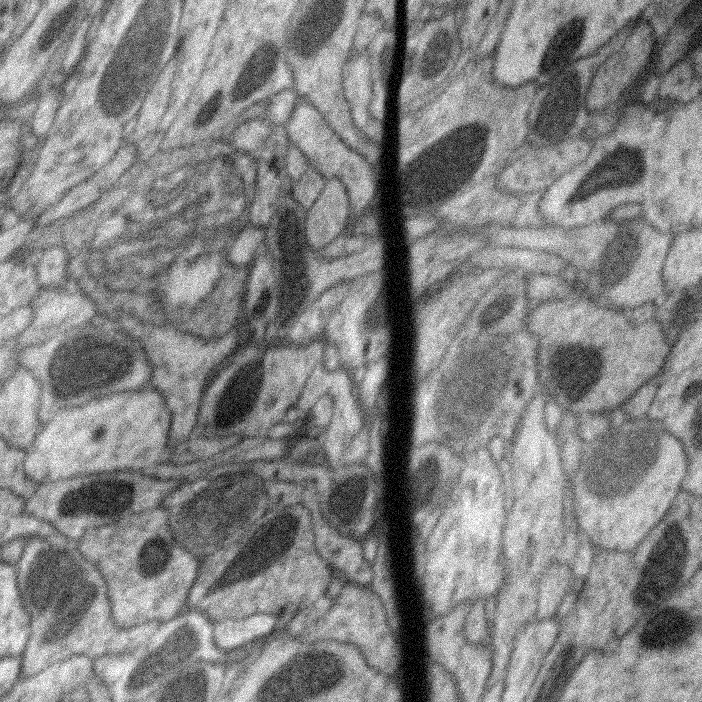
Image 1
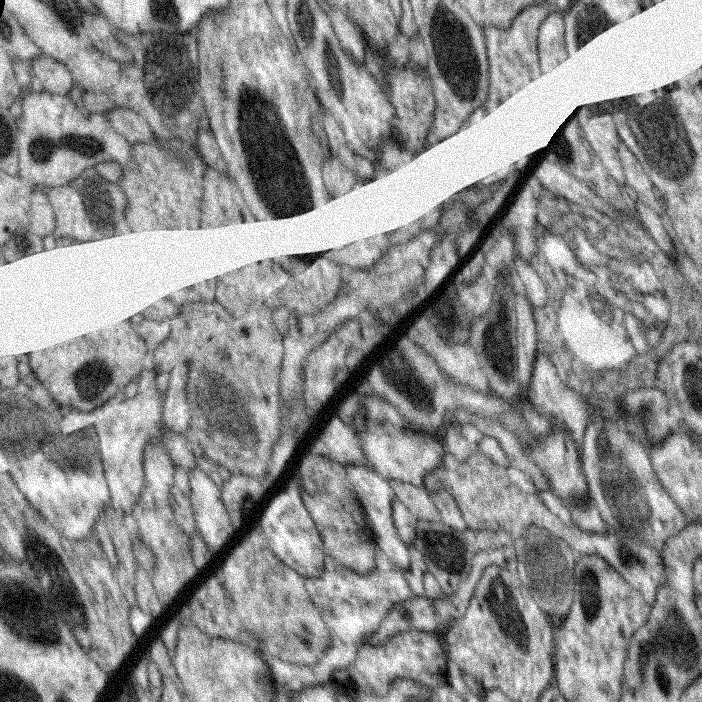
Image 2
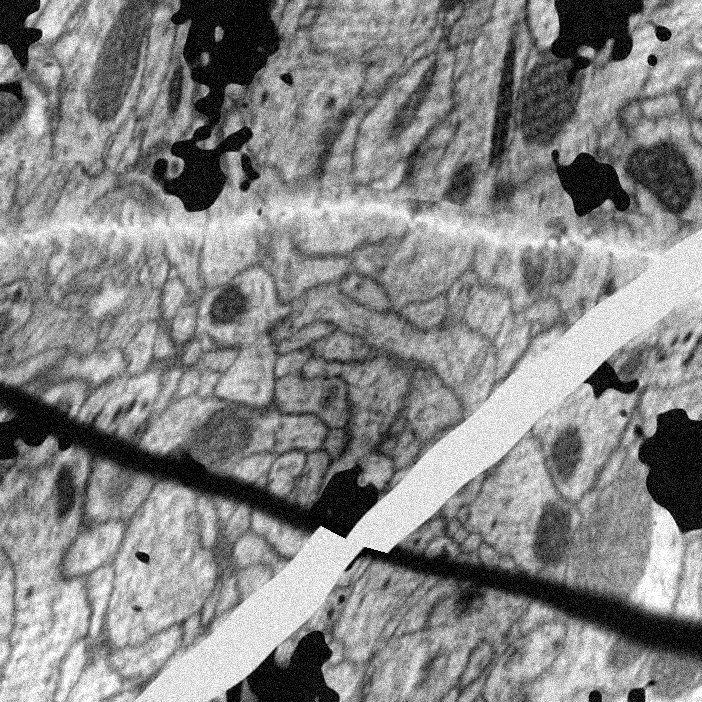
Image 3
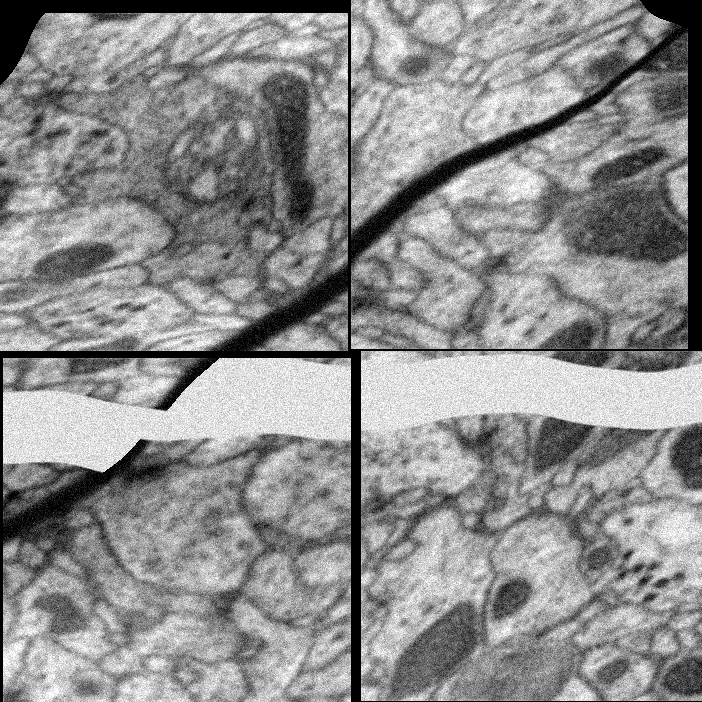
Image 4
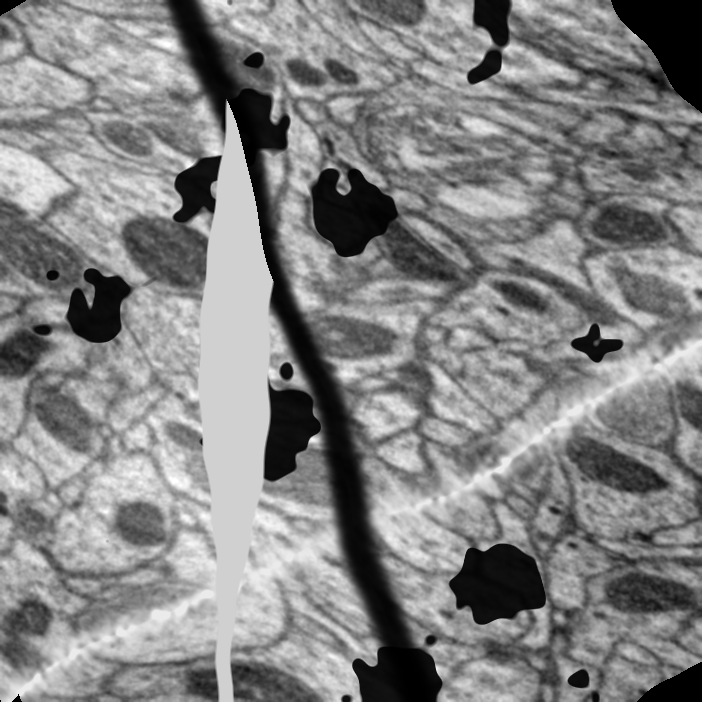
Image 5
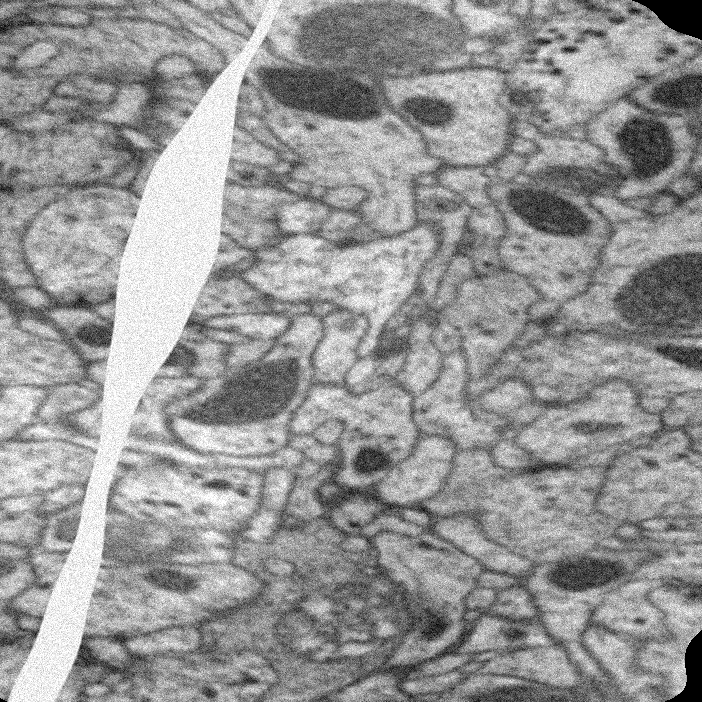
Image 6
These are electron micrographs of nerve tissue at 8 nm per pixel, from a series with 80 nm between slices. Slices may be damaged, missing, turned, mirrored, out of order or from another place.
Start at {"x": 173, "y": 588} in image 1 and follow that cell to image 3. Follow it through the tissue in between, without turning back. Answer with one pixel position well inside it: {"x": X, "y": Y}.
{"x": 48, "y": 617}

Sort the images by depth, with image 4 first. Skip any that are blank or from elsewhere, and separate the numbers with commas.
4, 6, 3, 2, 5, 1

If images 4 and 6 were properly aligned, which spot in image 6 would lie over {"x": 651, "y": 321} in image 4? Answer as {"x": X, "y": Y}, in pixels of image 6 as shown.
{"x": 635, "y": 209}

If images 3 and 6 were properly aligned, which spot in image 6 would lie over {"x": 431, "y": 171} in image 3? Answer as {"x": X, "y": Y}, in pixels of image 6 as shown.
{"x": 555, "y": 389}

